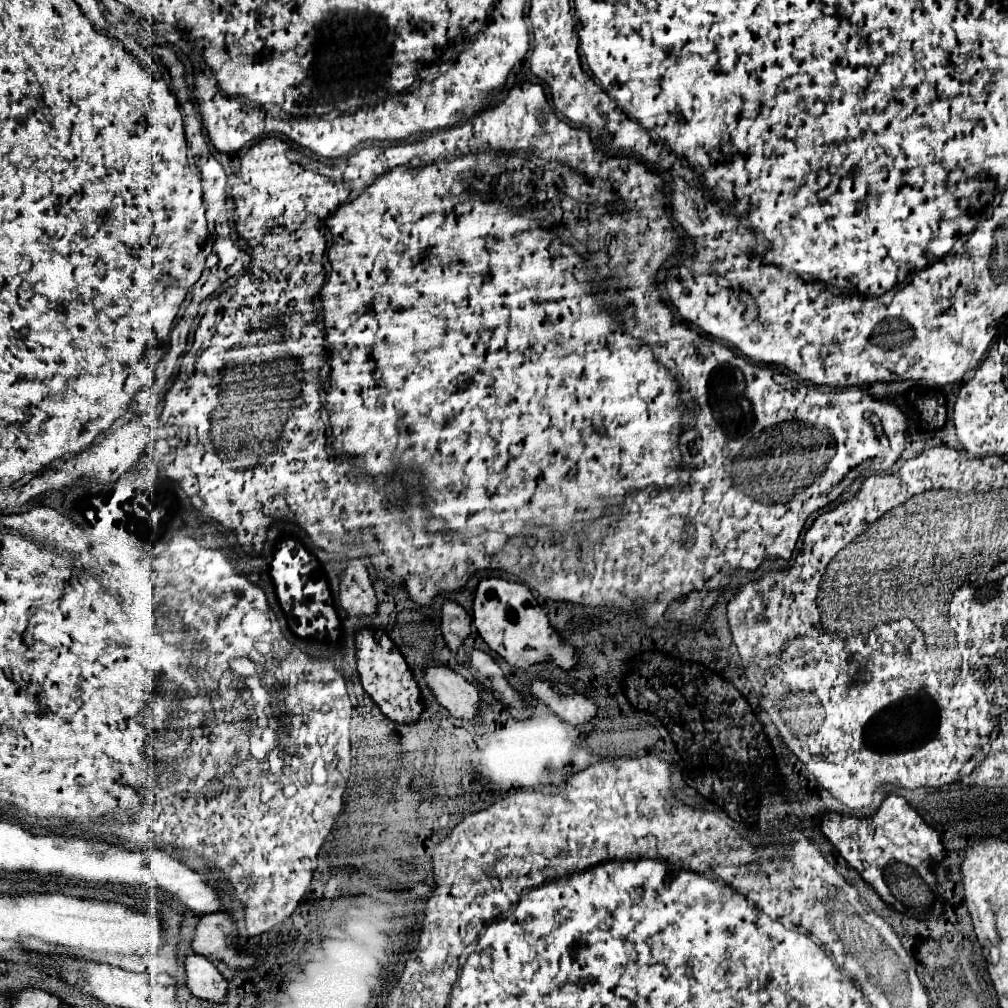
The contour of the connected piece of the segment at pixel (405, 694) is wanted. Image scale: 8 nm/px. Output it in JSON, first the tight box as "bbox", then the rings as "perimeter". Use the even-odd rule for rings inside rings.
{"bbox":[355,628,423,724],"perimeter":[[[369,628],[357,632],[355,644],[357,644],[357,670],[365,692],[373,698],[373,702],[381,708],[381,712],[389,720],[399,724],[415,722],[423,712],[421,690],[413,680],[413,674],[401,652],[397,650],[397,646],[387,638],[383,630],[369,630]]]}

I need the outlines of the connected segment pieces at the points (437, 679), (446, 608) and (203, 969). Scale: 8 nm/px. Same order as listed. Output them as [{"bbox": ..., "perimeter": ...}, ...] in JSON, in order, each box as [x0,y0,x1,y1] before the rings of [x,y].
[{"bbox":[425,666,479,720],"perimeter":[[[431,666],[425,670],[425,680],[439,704],[461,720],[471,720],[479,704],[479,690],[467,678],[455,674],[447,666]]]},{"bbox":[441,602,471,654],"perimeter":[[[445,602],[441,612],[443,612],[443,620],[441,620],[443,638],[449,650],[457,654],[459,646],[471,634],[471,616],[457,602]]]},{"bbox":[185,954,229,1004],"perimeter":[[[191,954],[185,956],[187,968],[187,988],[201,1000],[223,1004],[227,1000],[229,984],[225,976],[209,962],[205,956]]]}]

